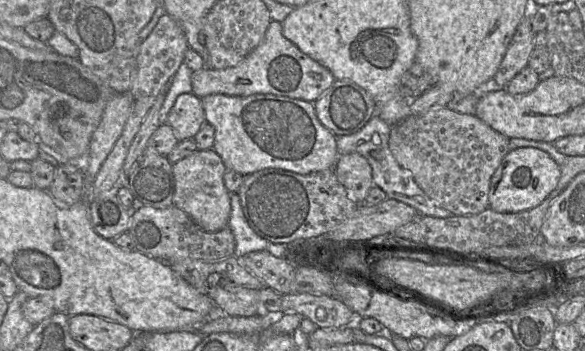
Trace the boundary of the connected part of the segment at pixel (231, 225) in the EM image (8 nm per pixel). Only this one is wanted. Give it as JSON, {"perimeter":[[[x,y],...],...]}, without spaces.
{"perimeter":[[[231,192],[229,196],[231,213],[227,227],[235,238],[233,256],[239,258],[256,251],[276,251],[277,246],[261,238],[251,229],[244,216],[237,193]]]}

